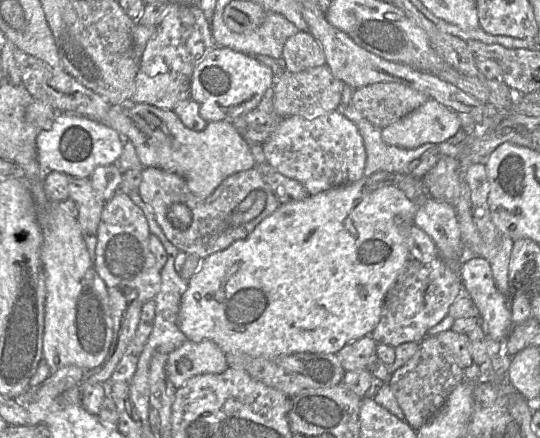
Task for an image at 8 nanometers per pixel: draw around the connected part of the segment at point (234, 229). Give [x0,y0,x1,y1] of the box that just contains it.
[139,167,281,259]

